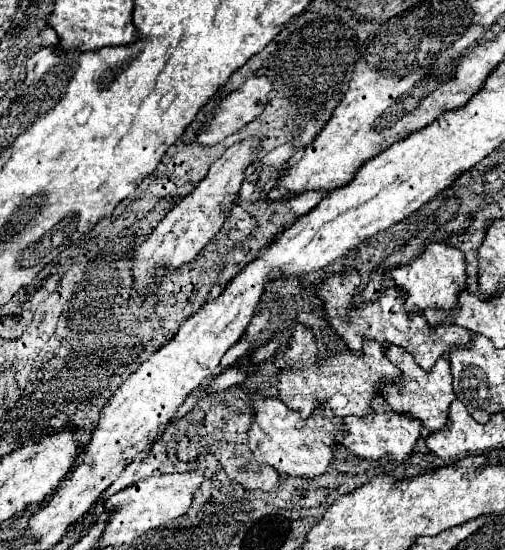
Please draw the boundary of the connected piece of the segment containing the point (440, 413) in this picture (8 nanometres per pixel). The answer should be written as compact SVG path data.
M387 344L385 346L385 356L387 360L391 360L399 370L401 370L401 380L397 382L383 382L383 396L389 402L389 406L395 412L403 412L403 414L411 414L415 418L419 418L423 422L423 426L429 432L441 430L447 424L447 414L449 414L449 404L455 400L453 394L453 386L451 386L451 370L449 370L449 360L447 358L439 358L435 362L435 368L431 370L423 370L419 368L419 364L415 364L413 356L409 352L403 352L403 348L395 348L395 344Z

